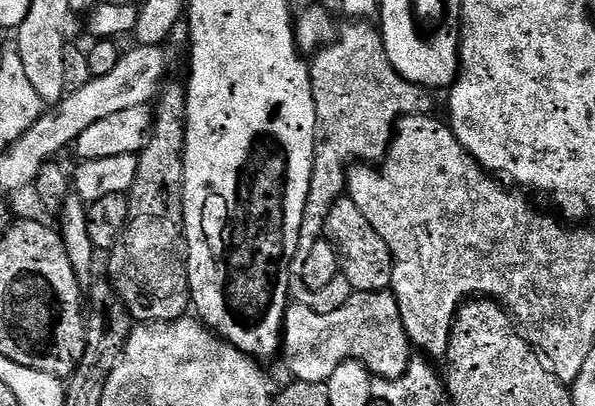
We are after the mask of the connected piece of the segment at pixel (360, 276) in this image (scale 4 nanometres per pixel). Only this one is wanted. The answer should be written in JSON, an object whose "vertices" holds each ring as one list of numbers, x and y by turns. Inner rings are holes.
{"vertices":[[342,195,331,207,329,218,325,220,325,233,328,240,337,246,337,252,343,262,343,274,349,278,351,285,359,293,384,293,393,283,393,256,383,243,383,235,367,223,367,215,355,207,348,195]]}

